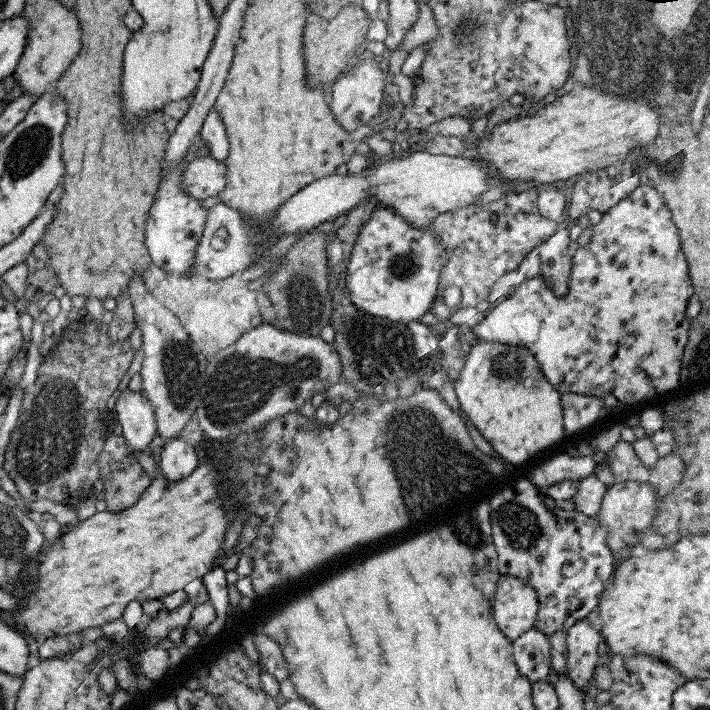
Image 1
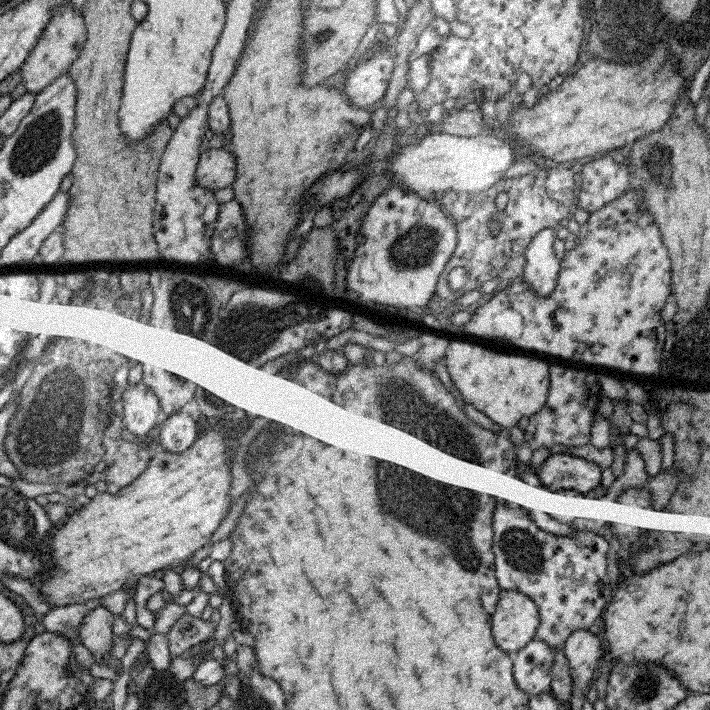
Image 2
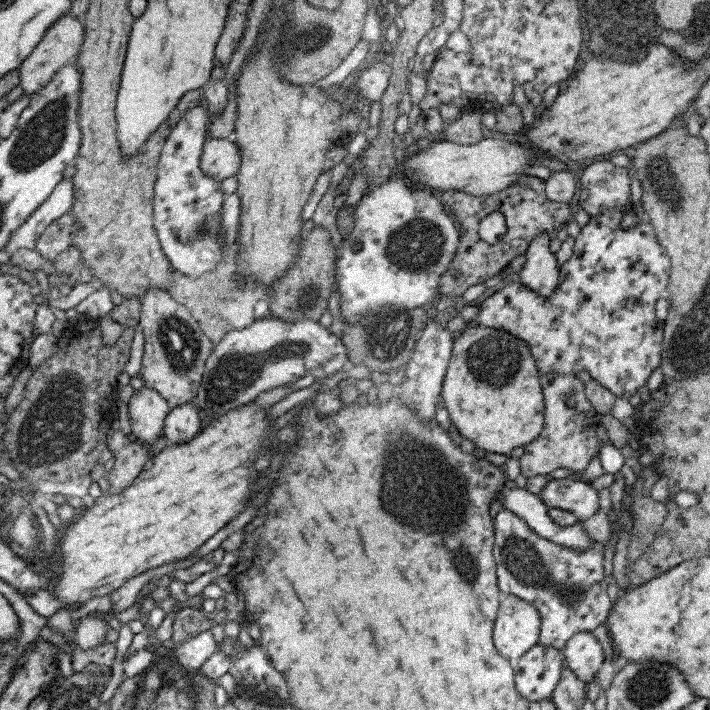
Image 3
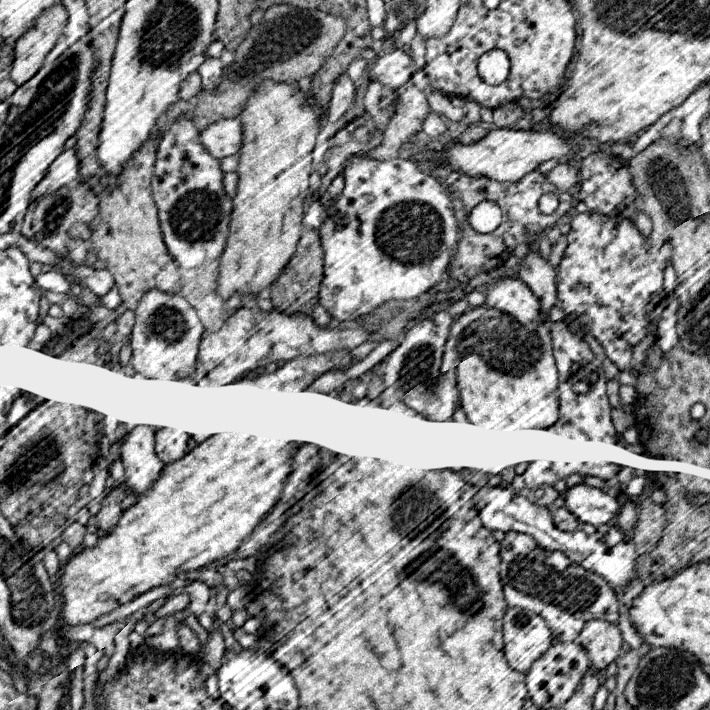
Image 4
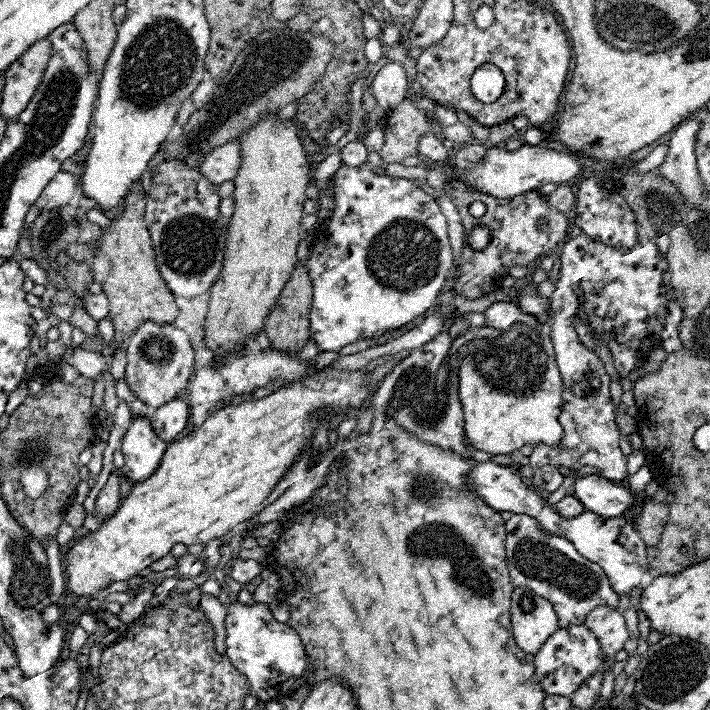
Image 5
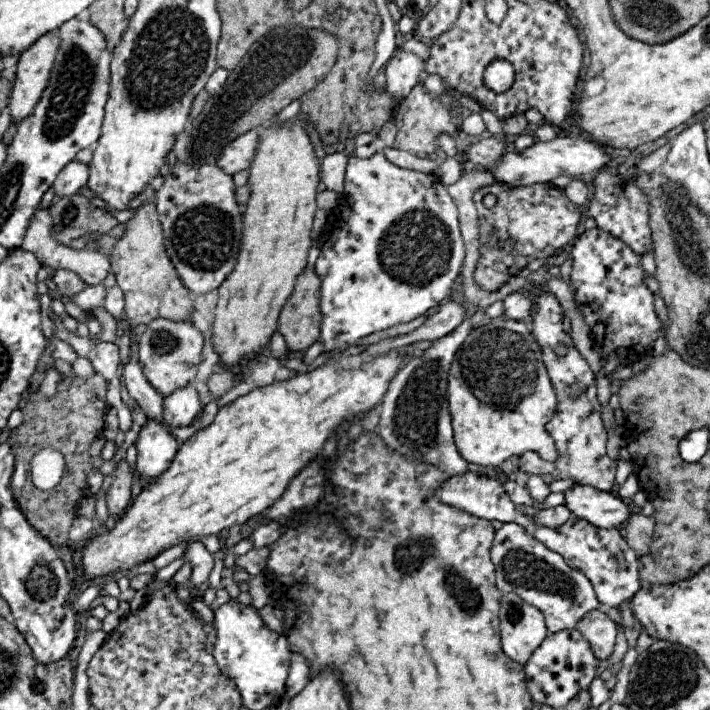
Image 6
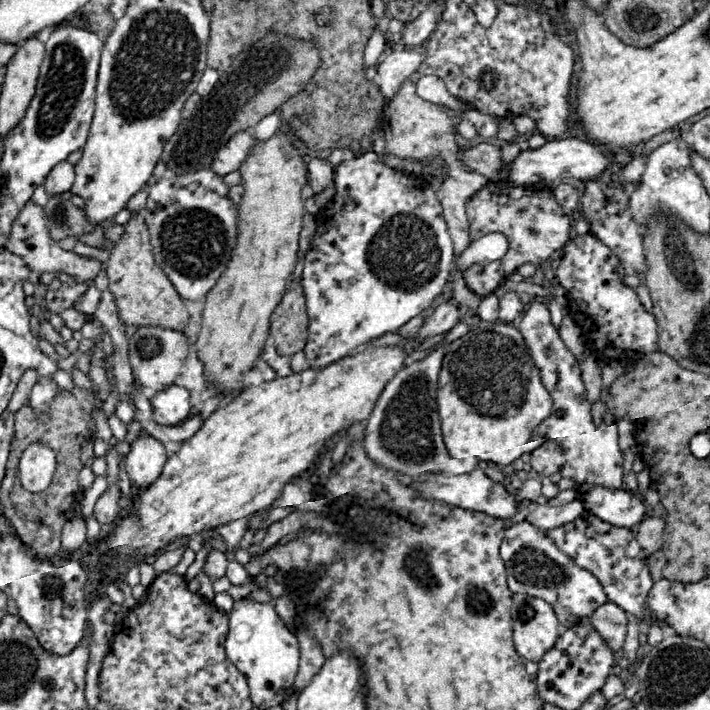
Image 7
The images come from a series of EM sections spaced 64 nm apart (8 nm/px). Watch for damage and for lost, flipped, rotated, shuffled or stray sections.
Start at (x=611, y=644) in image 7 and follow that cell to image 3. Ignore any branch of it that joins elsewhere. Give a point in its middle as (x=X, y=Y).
(x=583, y=654)

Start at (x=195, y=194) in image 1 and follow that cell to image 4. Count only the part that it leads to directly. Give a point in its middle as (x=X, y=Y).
(x=223, y=139)

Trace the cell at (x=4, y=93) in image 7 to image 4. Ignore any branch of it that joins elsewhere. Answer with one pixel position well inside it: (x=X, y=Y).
(x=29, y=53)

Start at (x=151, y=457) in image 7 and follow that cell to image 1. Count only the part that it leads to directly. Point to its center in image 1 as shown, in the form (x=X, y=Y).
(x=134, y=411)

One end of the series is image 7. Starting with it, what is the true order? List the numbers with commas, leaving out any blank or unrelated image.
7, 6, 5, 4, 3, 2, 1

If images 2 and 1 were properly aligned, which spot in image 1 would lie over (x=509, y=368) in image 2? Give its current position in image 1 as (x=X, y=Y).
(x=524, y=407)

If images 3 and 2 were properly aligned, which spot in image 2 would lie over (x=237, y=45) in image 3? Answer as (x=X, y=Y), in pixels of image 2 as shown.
(x=236, y=51)

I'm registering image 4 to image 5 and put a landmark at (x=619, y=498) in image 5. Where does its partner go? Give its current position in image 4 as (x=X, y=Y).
(x=615, y=507)

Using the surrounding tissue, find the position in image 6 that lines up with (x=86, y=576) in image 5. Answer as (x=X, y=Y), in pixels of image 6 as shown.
(x=98, y=567)

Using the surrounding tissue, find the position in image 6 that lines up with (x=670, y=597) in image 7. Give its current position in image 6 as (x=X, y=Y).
(x=660, y=600)

